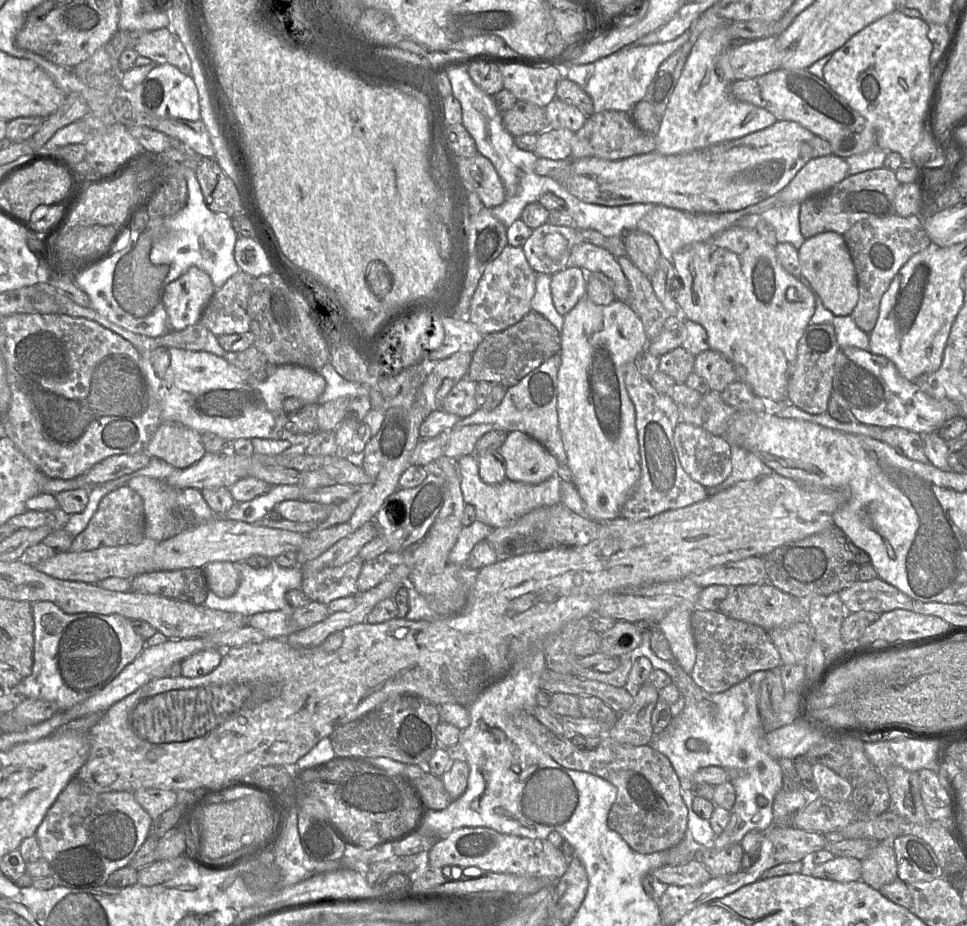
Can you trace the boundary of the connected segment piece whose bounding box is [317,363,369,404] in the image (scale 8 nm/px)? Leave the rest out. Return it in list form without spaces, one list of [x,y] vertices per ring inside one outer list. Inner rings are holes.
[[[331,363],[324,365],[319,372],[326,380],[326,388],[318,399],[319,404],[325,404],[340,397],[369,397],[366,387],[357,382],[349,381],[341,376]]]

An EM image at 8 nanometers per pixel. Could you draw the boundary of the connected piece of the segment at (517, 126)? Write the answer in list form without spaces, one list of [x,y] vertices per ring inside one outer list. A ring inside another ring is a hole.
[[[517,100],[511,109],[502,113],[502,122],[514,137],[547,129],[544,108],[523,100]]]

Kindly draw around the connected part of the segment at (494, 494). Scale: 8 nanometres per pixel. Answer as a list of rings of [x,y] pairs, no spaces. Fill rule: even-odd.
[[[474,453],[463,456],[458,461],[458,469],[464,502],[474,507],[476,520],[493,528],[506,527],[512,521],[534,508],[552,506],[559,503],[564,504],[574,513],[585,516],[585,506],[576,487],[573,483],[562,480],[557,474],[535,485],[508,479],[497,484],[486,484],[479,476],[478,458]]]

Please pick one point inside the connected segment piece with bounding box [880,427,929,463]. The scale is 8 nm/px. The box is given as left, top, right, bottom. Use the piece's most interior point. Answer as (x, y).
(910, 444)

